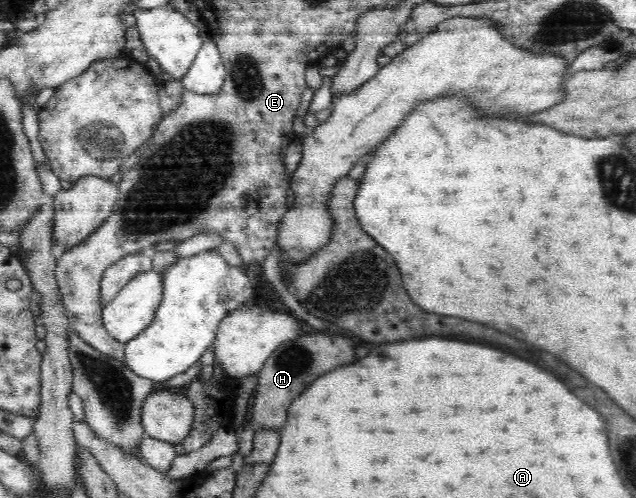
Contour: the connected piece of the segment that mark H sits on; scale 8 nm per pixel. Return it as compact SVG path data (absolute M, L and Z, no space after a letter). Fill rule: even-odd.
M317 333L317 335L305 335L297 337L293 341L281 343L267 358L263 369L257 373L258 384L255 400L251 409L253 415L250 419L250 427L255 431L263 429L280 429L285 425L288 409L297 399L309 383L317 379L317 375L323 375L325 371L333 371L333 367L341 367L341 363L355 363L355 341L349 337L343 337L339 333Z

